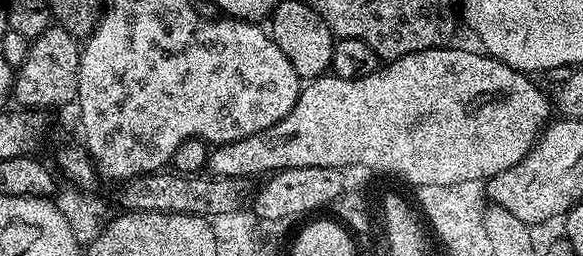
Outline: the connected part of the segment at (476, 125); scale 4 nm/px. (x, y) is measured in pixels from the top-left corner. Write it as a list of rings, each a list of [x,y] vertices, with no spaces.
[[[455,46],[429,48],[412,54],[404,54],[400,58],[383,63],[372,74],[368,74],[368,78],[352,78],[349,80],[333,74],[323,74],[311,79],[303,87],[296,100],[296,106],[292,106],[292,110],[288,110],[288,114],[284,118],[280,118],[280,122],[268,126],[268,130],[260,130],[243,140],[217,145],[209,153],[208,168],[215,177],[250,176],[262,178],[267,174],[282,172],[285,168],[336,168],[347,170],[346,168],[355,164],[358,168],[371,168],[374,172],[387,172],[390,176],[399,176],[400,179],[415,184],[415,189],[418,190],[426,187],[439,190],[444,187],[452,187],[454,183],[471,183],[473,180],[486,182],[489,181],[491,176],[500,174],[504,170],[516,166],[516,162],[523,160],[534,149],[534,143],[542,135],[542,129],[551,123],[551,97],[549,100],[530,80],[533,79],[527,73],[514,71],[513,68],[508,67],[492,55],[470,54]]]

